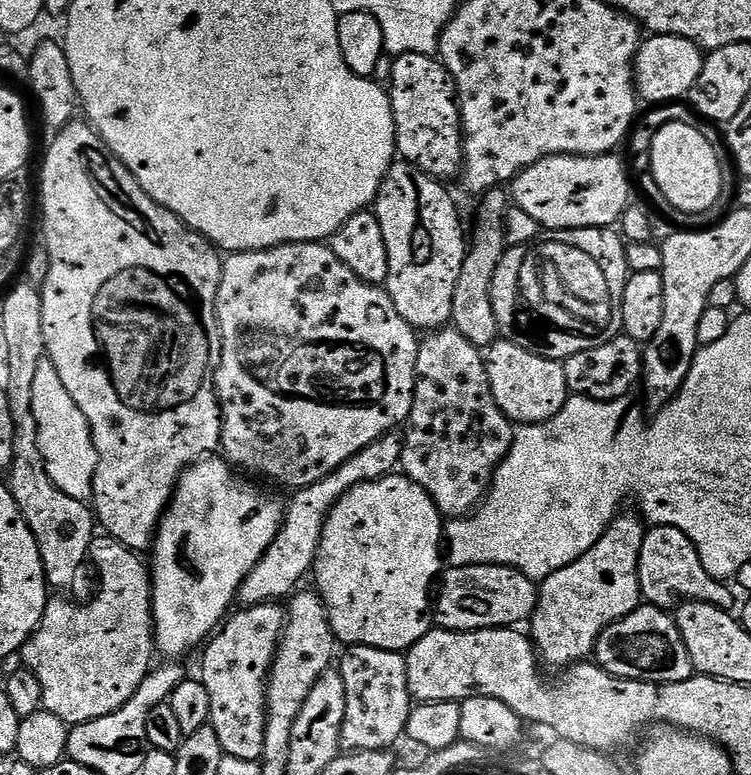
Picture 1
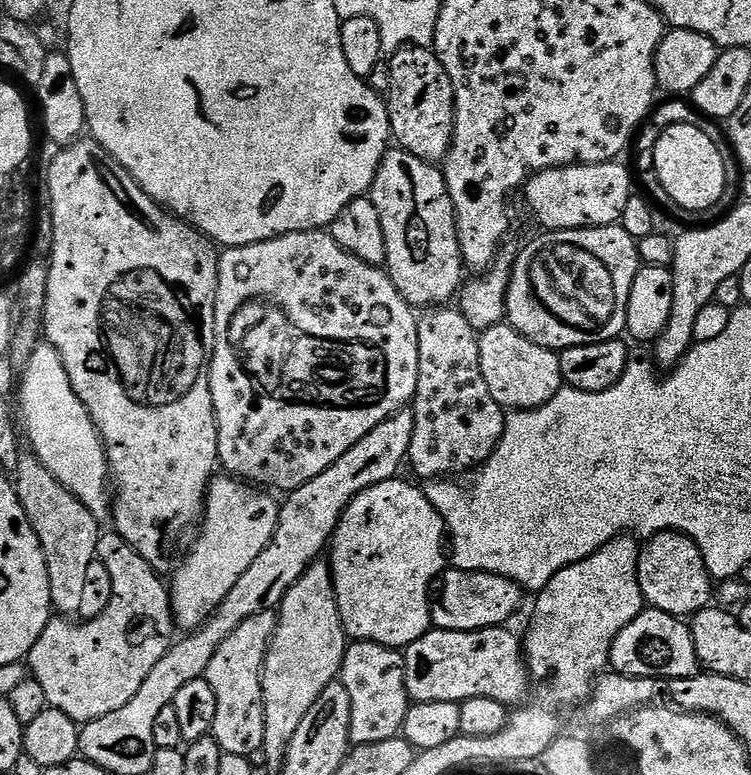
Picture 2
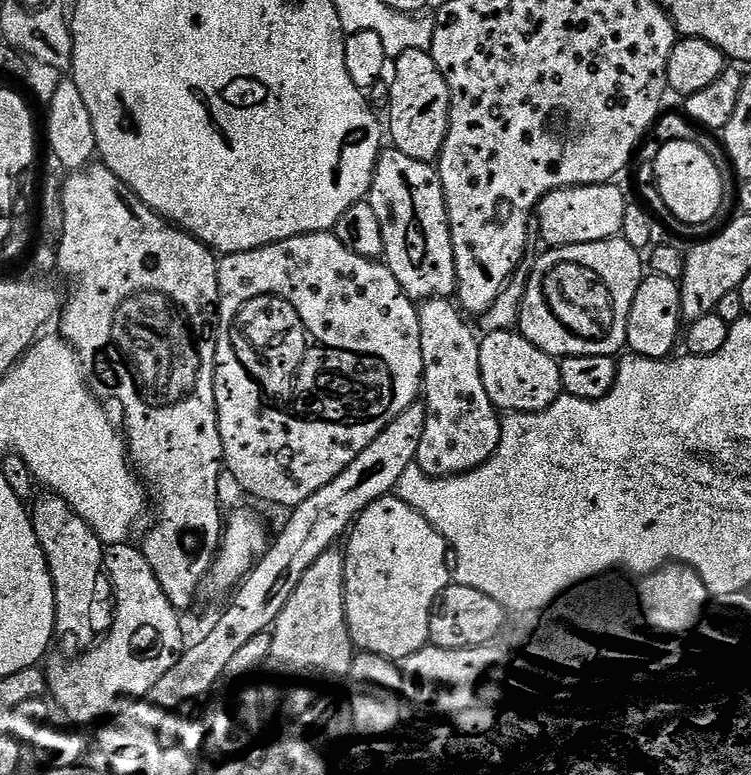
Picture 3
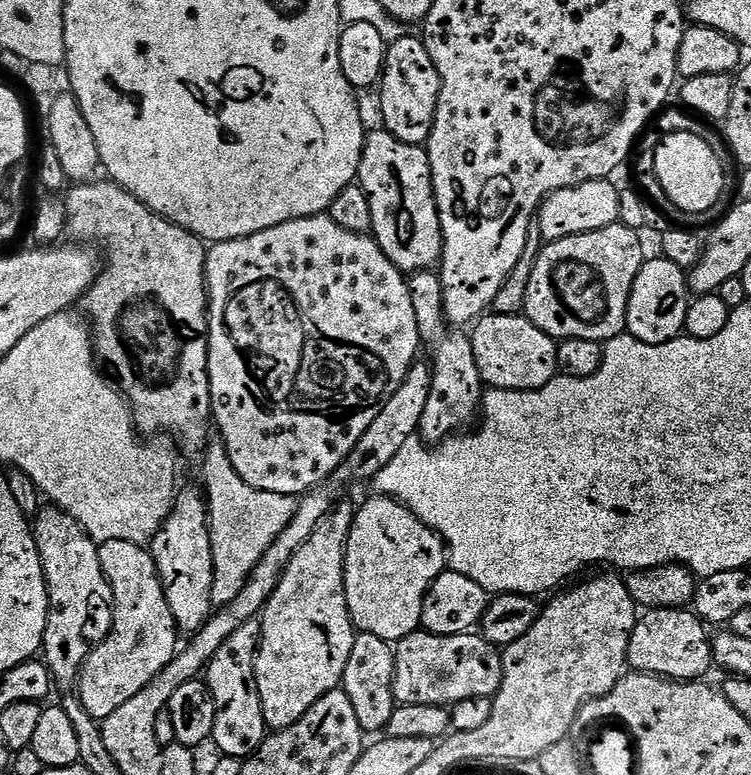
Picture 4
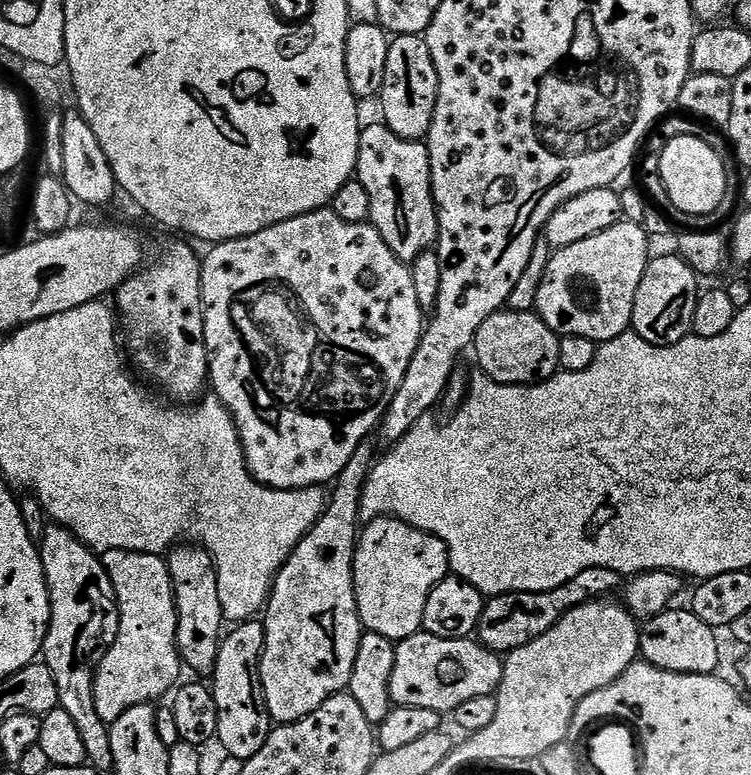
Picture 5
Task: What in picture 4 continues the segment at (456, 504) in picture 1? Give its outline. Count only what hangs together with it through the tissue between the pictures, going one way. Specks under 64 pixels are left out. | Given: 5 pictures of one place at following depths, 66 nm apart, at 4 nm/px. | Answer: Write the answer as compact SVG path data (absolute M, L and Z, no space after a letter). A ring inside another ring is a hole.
M439 271L411 273L410 287L414 314L418 318L418 334L426 348L432 351L430 398L426 398L426 410L422 414L419 435L429 445L435 446L440 441L447 440L449 436L477 423L482 412L486 385L478 374L478 362L474 362L471 335L464 330L453 330L444 317L444 291Z

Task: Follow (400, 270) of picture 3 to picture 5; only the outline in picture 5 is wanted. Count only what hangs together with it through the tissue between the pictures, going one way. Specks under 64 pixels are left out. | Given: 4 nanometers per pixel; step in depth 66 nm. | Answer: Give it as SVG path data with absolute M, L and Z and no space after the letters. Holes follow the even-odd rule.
M383 122L365 123L360 130L354 176L369 194L372 227L382 234L382 242L394 250L399 260L414 261L435 245L440 227L432 197L432 171L427 143L403 140Z

